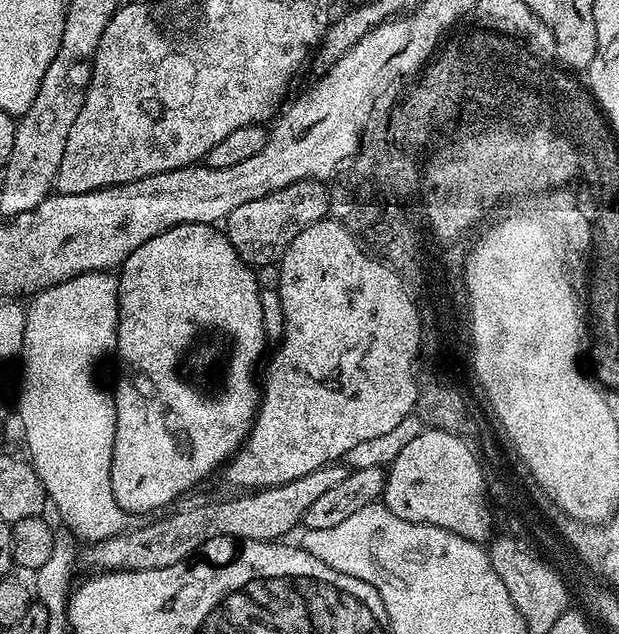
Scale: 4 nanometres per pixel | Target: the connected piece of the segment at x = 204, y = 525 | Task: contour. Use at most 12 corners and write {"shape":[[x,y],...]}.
{"shape":[[343,462],[200,503],[79,552],[92,573],[166,569],[215,535],[270,543],[346,481]]}

